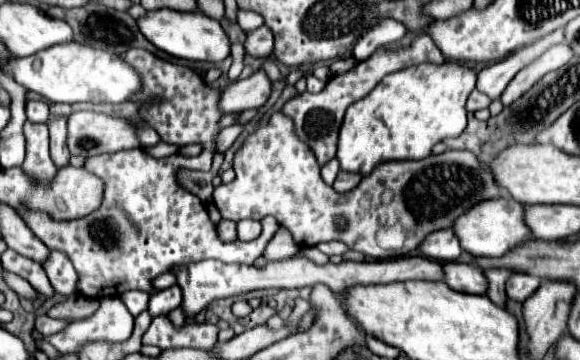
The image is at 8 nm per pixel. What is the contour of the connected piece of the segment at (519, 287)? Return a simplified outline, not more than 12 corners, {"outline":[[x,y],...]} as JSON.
{"outline":[[512,274],[506,294],[524,302],[540,286],[542,278]]}

